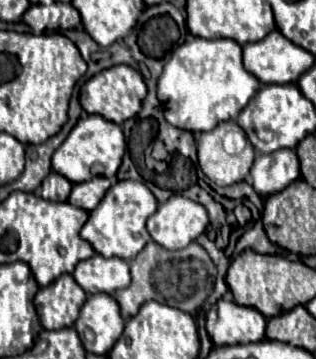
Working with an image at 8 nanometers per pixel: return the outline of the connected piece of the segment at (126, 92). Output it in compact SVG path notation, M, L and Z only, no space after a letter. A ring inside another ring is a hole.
M113 66L109 70L99 72L97 76L93 76L91 80L87 80L81 88L81 106L87 114L99 114L105 120L111 120L115 124L123 124L125 120L133 118L139 110L141 110L141 102L147 94L147 86L143 82L143 76L133 70L131 66Z

